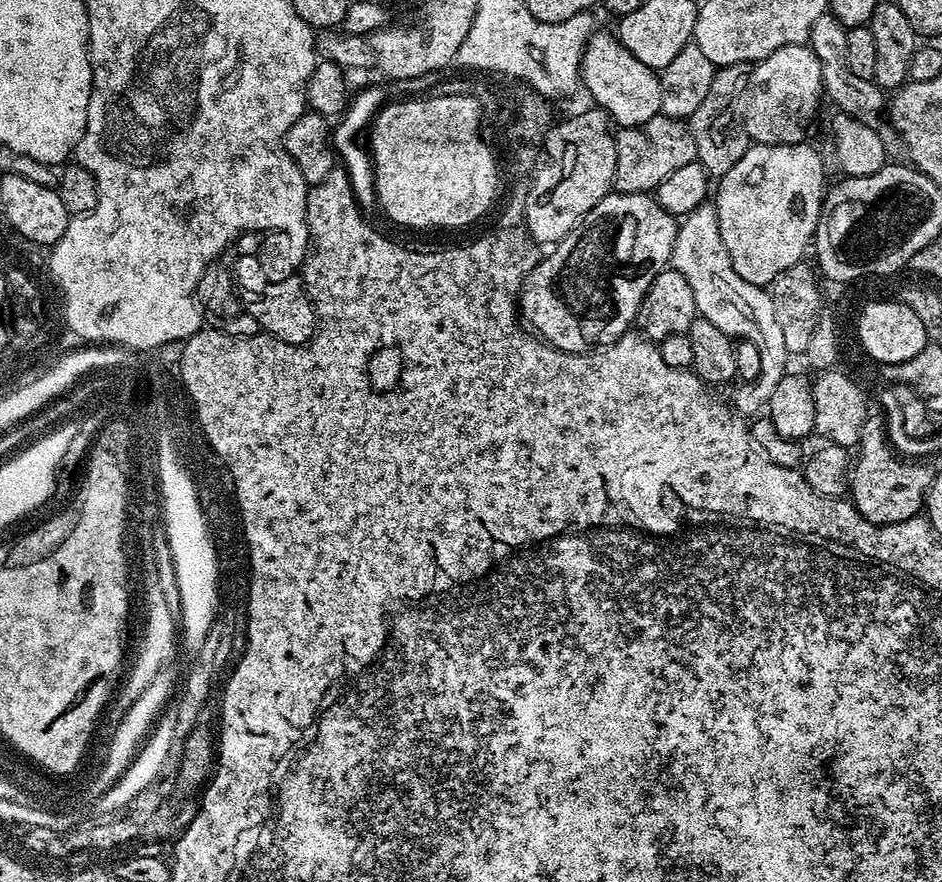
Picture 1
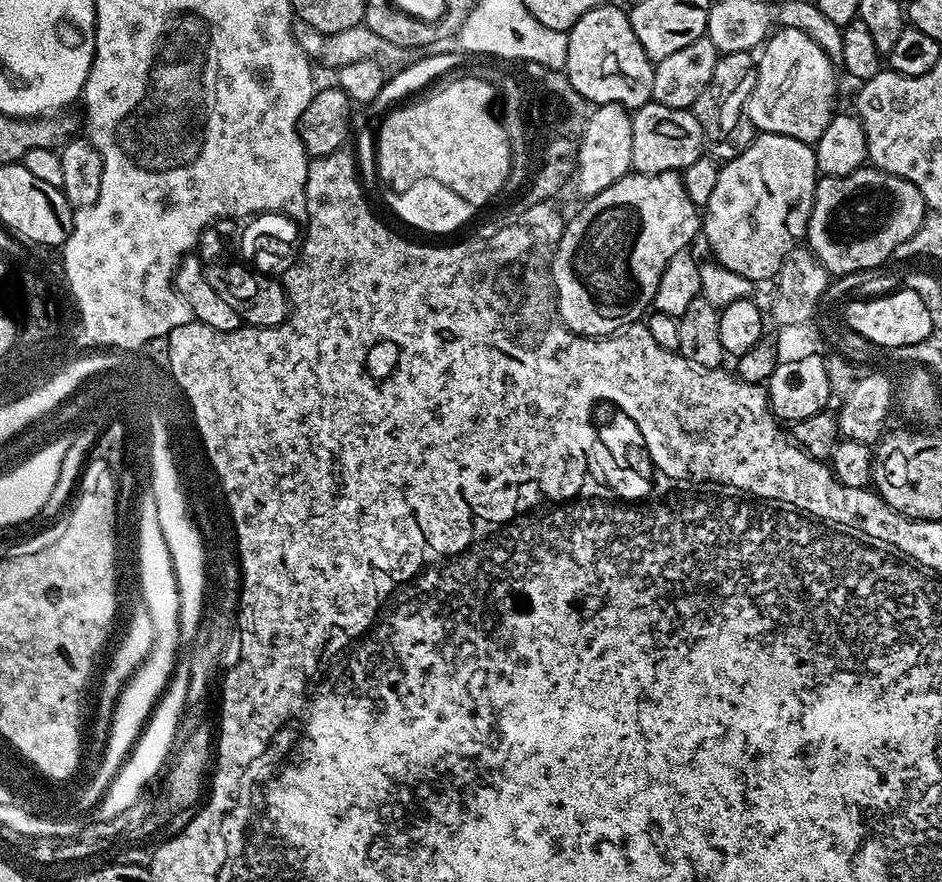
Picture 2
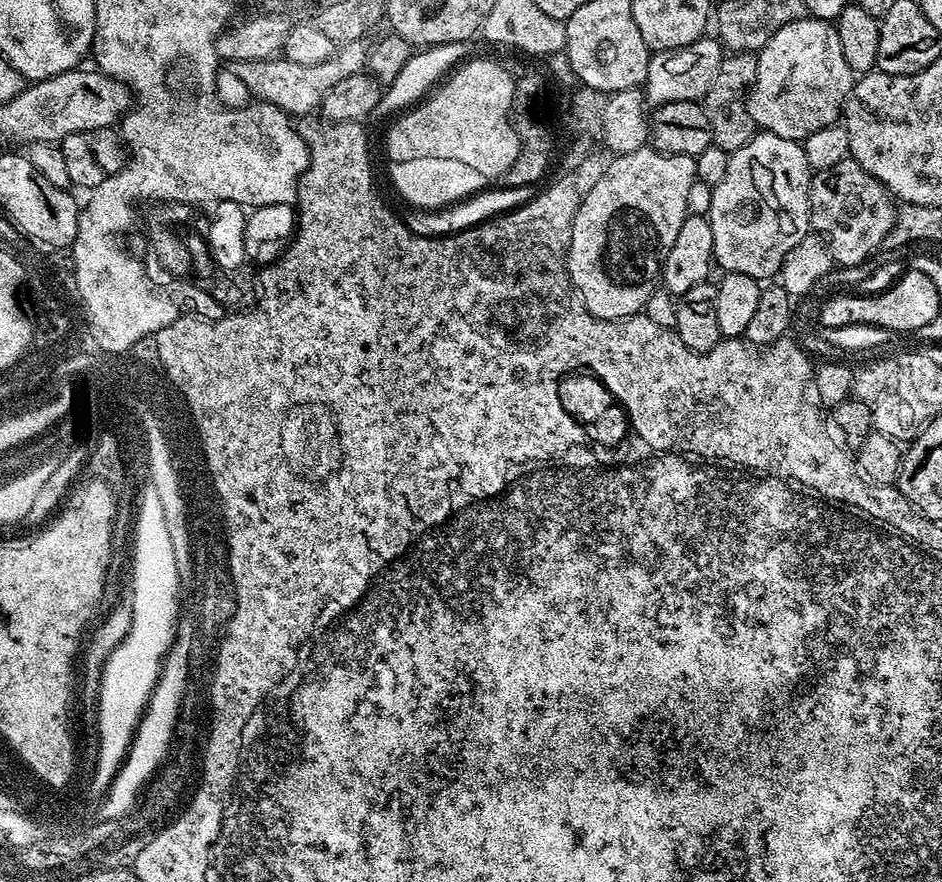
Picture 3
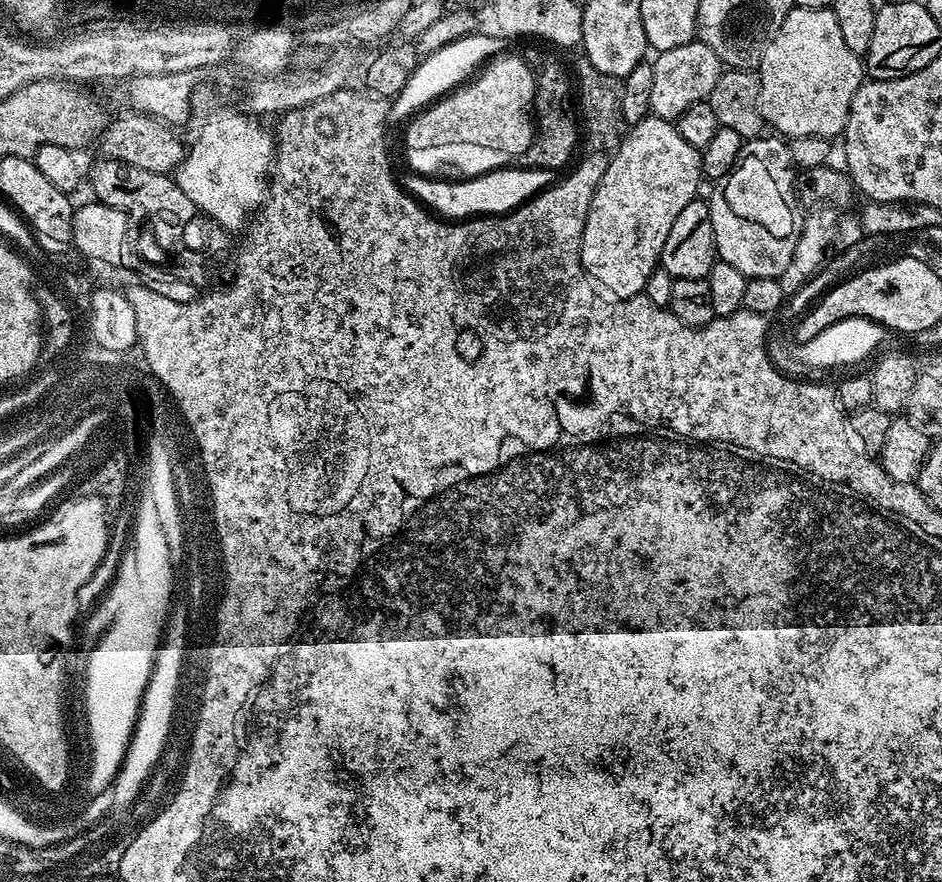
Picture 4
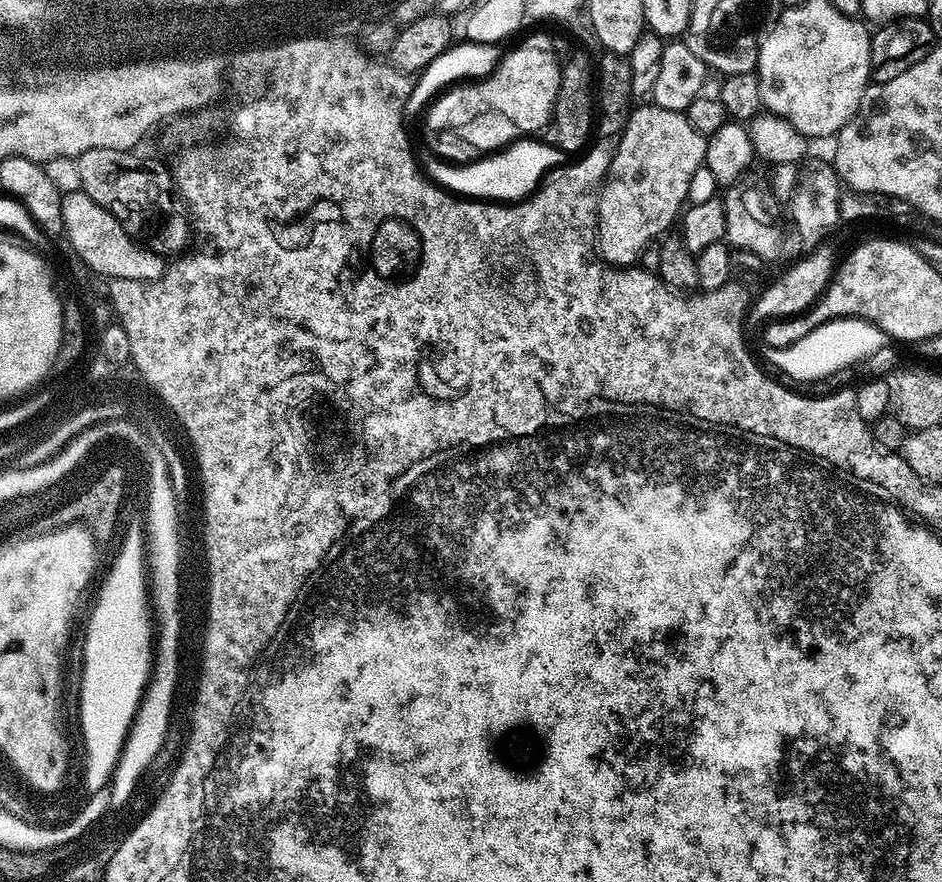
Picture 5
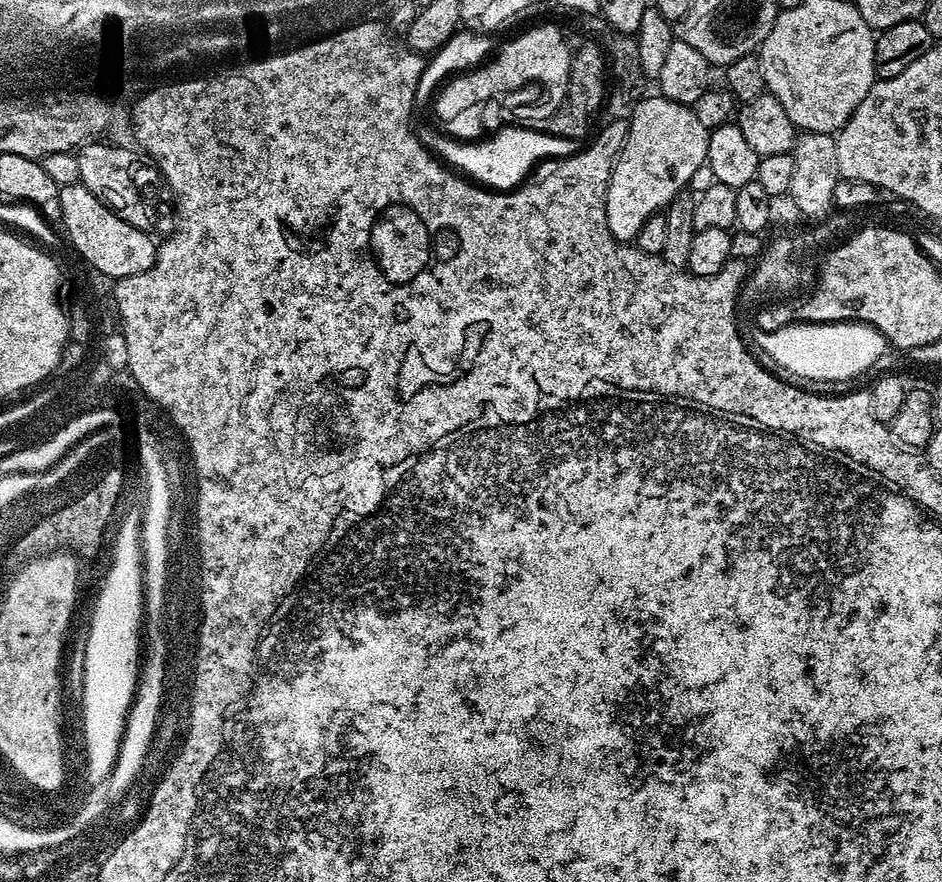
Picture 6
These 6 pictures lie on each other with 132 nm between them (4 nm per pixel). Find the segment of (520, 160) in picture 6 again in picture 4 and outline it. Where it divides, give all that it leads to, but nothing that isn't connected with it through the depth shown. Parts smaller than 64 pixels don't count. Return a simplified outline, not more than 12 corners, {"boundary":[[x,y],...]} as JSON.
{"boundary":[[505,166],[401,187],[447,220],[504,215],[555,183],[553,169]]}

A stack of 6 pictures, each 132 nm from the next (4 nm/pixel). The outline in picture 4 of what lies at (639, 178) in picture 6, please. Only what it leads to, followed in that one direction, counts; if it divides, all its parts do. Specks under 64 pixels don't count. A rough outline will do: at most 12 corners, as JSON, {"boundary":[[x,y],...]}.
{"boundary":[[650,114],[625,131],[592,195],[582,268],[643,293],[701,149]]}

